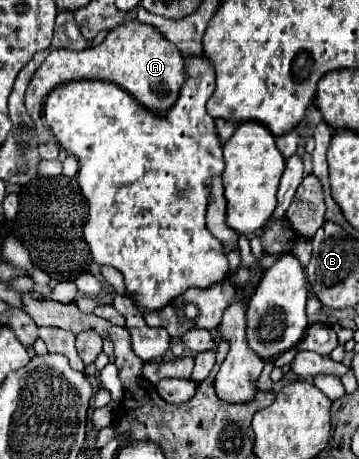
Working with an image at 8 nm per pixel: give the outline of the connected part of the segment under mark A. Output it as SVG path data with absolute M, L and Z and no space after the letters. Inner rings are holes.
M126 20L114 30L108 32L102 44L90 46L82 52L72 50L52 50L52 54L44 60L44 64L36 70L28 90L26 90L26 108L30 118L36 124L36 132L40 138L40 156L46 160L56 160L60 154L60 144L52 136L50 128L42 122L42 106L46 102L46 96L58 88L64 82L72 80L112 80L120 88L124 88L128 94L132 94L146 110L164 114L170 110L170 106L178 100L182 82L186 82L186 66L180 50L162 38L154 28L138 22L138 20Z

